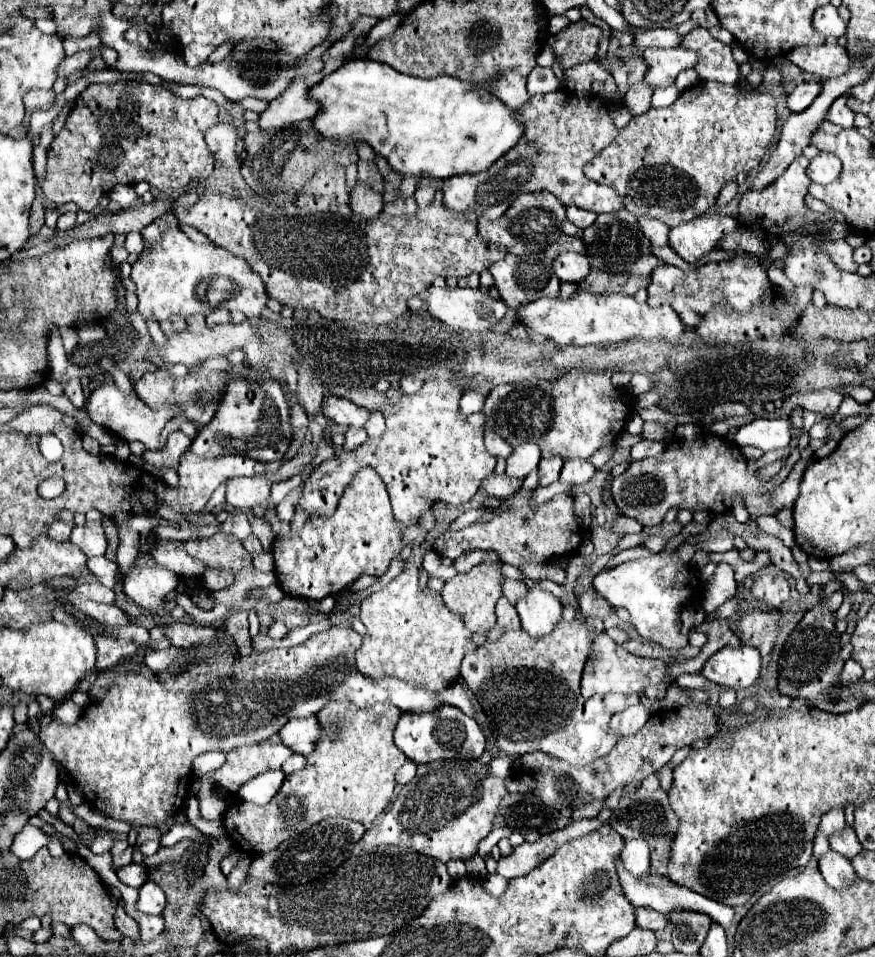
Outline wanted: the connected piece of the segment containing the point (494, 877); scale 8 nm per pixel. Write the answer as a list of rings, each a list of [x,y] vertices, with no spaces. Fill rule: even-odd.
[[[489,874],[487,878],[485,878],[485,888],[487,888],[487,892],[489,894],[493,894],[493,896],[501,896],[503,892],[505,892],[505,888],[507,888],[507,878],[503,878],[503,876],[499,876],[499,874]]]

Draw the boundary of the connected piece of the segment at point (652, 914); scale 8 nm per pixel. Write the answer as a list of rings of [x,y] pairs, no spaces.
[[[637,908],[635,916],[637,916],[637,926],[647,928],[647,930],[663,930],[669,924],[667,914],[661,914],[651,908]]]

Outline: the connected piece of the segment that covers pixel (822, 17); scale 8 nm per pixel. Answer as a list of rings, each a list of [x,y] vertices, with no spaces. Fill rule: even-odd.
[[[833,4],[821,6],[815,14],[813,14],[813,26],[819,34],[823,34],[825,38],[835,36],[841,38],[847,32],[847,20],[843,20],[837,12],[837,8]]]

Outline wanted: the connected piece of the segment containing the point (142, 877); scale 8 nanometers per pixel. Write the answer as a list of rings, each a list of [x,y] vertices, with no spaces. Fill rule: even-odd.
[[[129,864],[129,866],[123,866],[117,870],[117,876],[123,884],[127,886],[133,886],[133,888],[141,888],[145,882],[147,882],[147,872],[143,866],[139,864]]]

